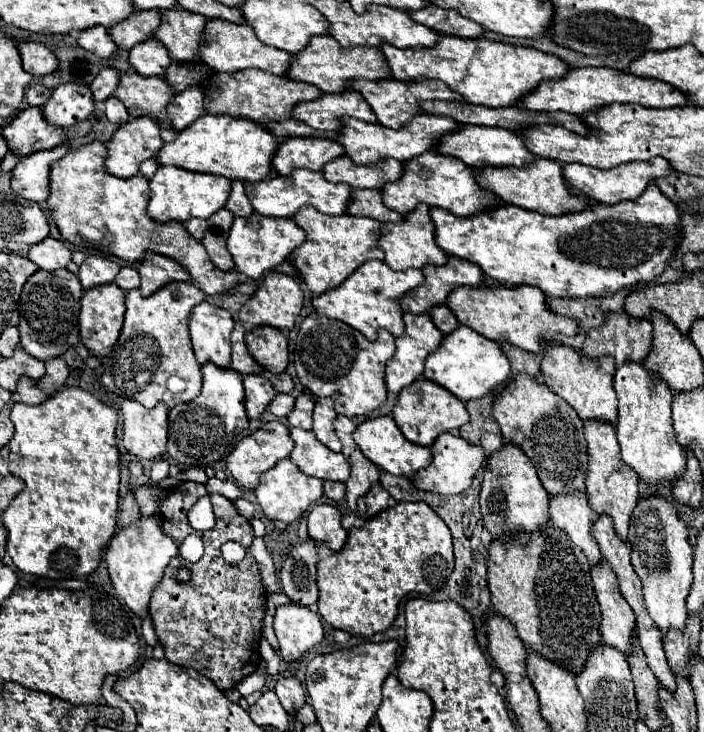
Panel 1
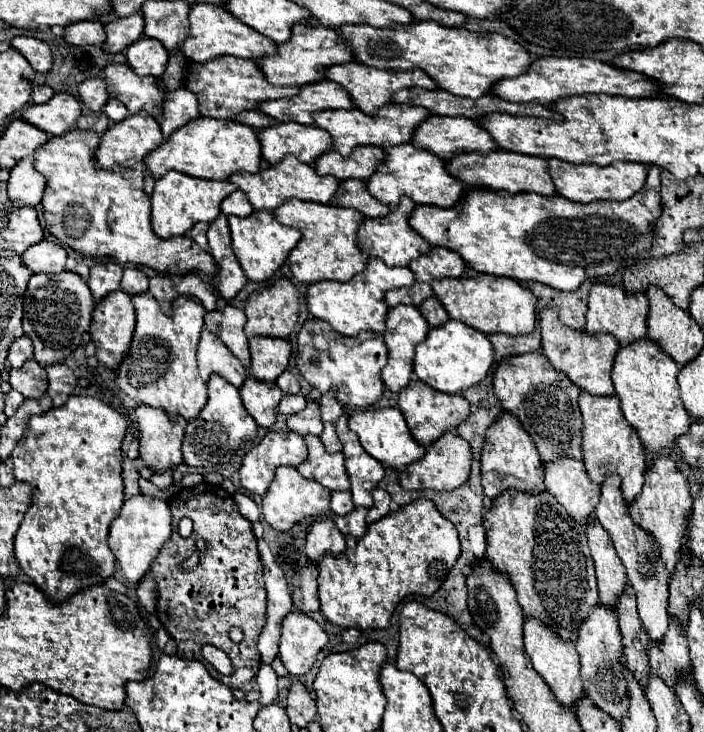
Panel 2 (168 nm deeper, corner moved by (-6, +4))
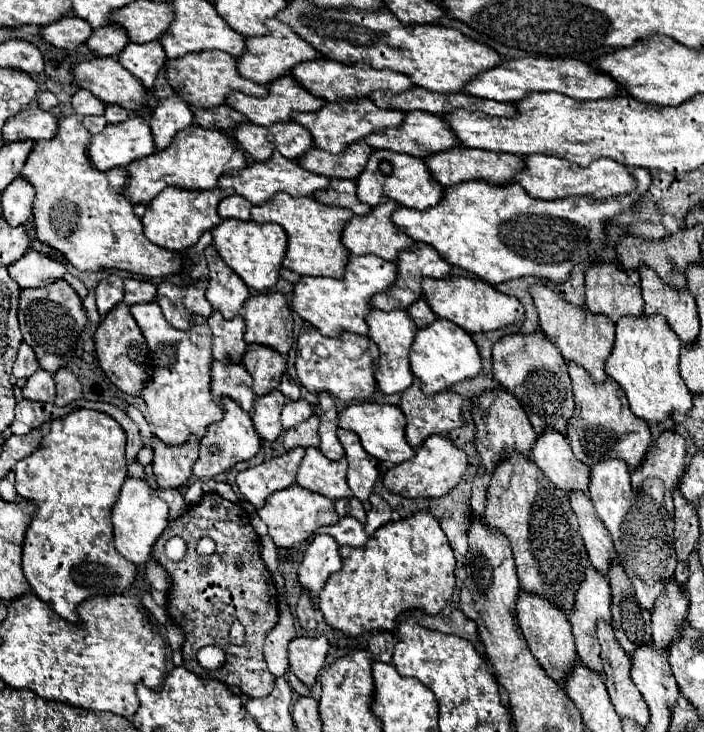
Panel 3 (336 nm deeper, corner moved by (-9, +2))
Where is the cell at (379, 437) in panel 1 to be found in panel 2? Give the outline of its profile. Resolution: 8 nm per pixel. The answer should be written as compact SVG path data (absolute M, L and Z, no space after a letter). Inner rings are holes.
M398 408L354 410L348 416L348 428L358 434L364 450L368 450L378 462L384 462L396 470L404 470L406 464L412 464L424 456L424 448L412 438L408 426L404 422L404 416Z

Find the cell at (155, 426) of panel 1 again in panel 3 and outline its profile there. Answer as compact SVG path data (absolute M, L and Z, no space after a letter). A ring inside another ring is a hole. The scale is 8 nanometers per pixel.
M157 436L151 438L153 448L153 474L161 488L179 488L191 476L191 466L197 460L199 438L189 436L185 444L169 446L163 444Z

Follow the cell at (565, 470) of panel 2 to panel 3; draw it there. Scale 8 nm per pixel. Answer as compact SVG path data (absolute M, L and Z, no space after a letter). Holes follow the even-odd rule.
M545 432L545 436L539 436L531 458L563 492L589 492L589 466L573 456L569 442L559 432Z

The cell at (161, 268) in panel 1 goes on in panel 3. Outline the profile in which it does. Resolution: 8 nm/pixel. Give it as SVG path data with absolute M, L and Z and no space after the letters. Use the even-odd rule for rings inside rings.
M197 280L195 284L171 284L161 282L157 286L157 304L163 310L165 320L179 330L185 330L191 326L191 314L199 314L207 318L213 308L205 298L207 280Z

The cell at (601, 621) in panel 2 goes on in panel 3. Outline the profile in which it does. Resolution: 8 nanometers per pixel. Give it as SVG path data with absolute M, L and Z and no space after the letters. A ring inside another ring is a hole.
M593 566L587 568L585 578L581 582L581 588L577 590L577 600L575 600L575 608L569 614L569 622L573 626L573 636L575 636L575 644L577 644L577 654L581 658L581 664L587 666L593 672L603 672L603 664L601 664L601 656L599 656L599 644L595 640L595 632L597 632L597 622L603 620L607 624L611 624L611 586L607 582L607 578L601 572L595 572Z

